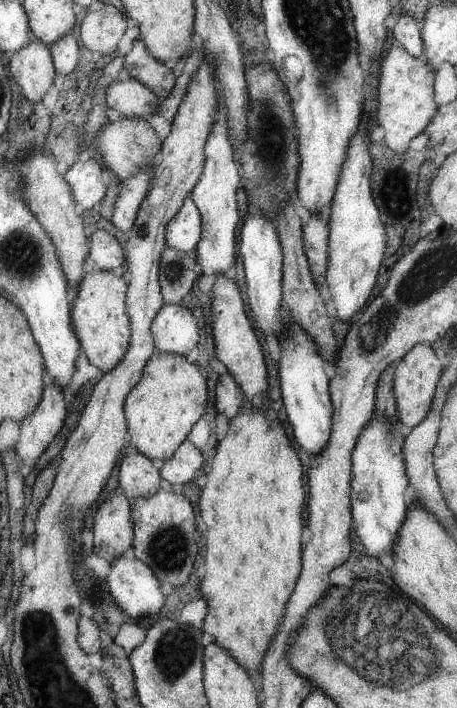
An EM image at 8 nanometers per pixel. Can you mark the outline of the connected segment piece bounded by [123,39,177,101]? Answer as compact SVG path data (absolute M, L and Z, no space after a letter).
M140 39L135 40L133 48L124 55L123 66L134 80L152 90L158 100L164 101L170 96L177 78L172 65L152 58Z

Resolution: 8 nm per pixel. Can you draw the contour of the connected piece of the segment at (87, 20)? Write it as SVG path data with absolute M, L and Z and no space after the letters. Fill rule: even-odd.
M113 5L97 6L89 10L80 22L80 40L86 50L108 55L118 48L126 24L126 16Z

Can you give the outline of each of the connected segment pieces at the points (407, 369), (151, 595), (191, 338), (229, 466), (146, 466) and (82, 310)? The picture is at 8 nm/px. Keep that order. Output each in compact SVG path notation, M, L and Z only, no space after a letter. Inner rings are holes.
M426 343L416 344L402 360L396 362L393 373L393 392L400 424L414 429L422 420L426 419L426 416L429 416L441 376L440 360L434 354L434 350L430 346L426 346Z
M131 553L117 557L111 563L110 574L106 576L105 580L105 588L115 604L133 621L159 613L164 606L164 594L160 590L160 582L158 582L156 574Z
M166 303L152 325L156 347L161 353L187 356L200 338L197 323L190 310Z
M224 374L219 376L218 384L216 384L216 411L217 414L223 415L229 420L229 426L227 434L224 439L217 441L217 445L214 446L216 454L212 458L212 464L208 469L208 482L206 482L206 488L202 490L202 496L200 496L200 504L198 504L198 510L200 510L200 518L204 520L206 524L206 550L204 550L204 564L206 564L206 576L200 584L200 590L208 602L208 613L204 620L203 632L206 632L208 639L216 644L220 645L221 648L228 649L232 656L242 666L249 669L250 672L260 671L261 665L264 663L265 653L269 649L269 645L273 641L273 637L277 635L280 622L282 620L282 614L284 614L284 606L296 586L296 580L300 575L300 556L302 554L302 546L300 546L300 540L302 540L302 530L304 530L304 510L306 510L306 484L304 484L304 468L302 468L302 462L298 460L291 440L288 440L290 436L286 436L287 432L285 428L280 426L280 422L276 420L270 420L268 416L264 416L262 412L258 410L242 410L243 404L246 402L245 395L240 389L239 383L233 378L232 375Z
M129 449L116 469L120 489L130 499L139 497L152 497L160 489L161 474L142 453Z
M95 269L87 275L78 288L78 295L73 305L73 328L81 342L91 365L108 373L121 364L129 352L133 337L132 322L129 320L127 305L124 304L126 282L112 271Z

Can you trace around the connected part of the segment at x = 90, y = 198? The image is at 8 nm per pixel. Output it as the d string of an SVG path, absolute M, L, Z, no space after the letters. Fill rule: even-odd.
M94 158L74 163L64 174L70 188L74 188L74 200L78 200L86 210L100 202L108 190L102 174L102 165Z

